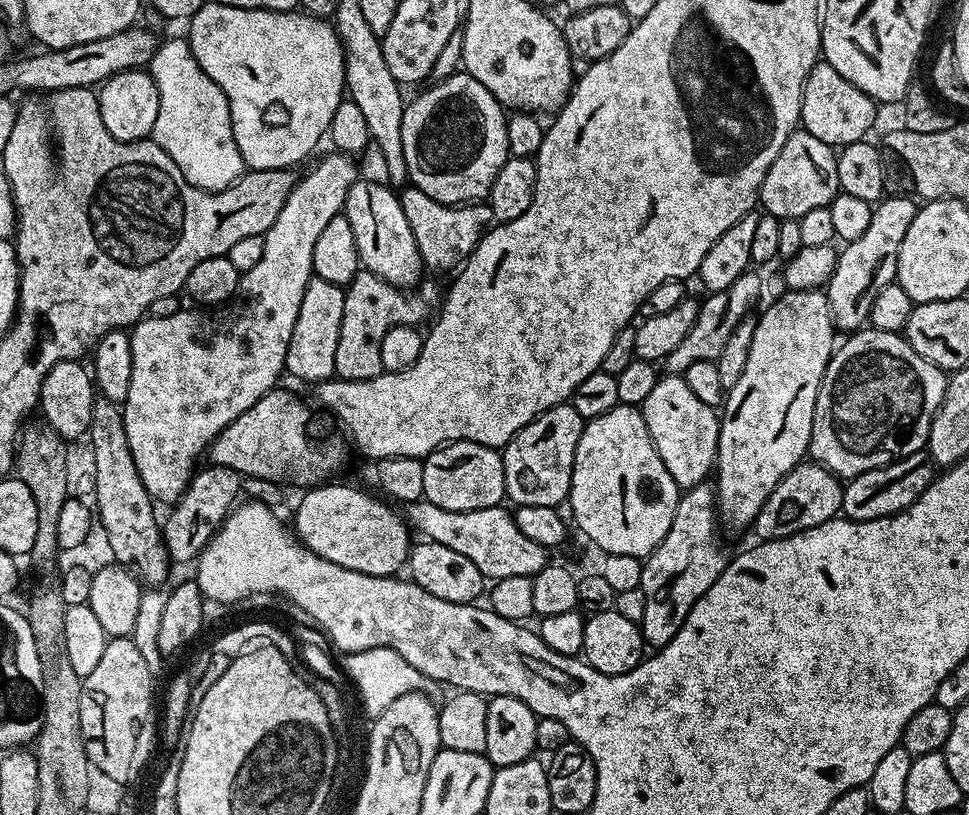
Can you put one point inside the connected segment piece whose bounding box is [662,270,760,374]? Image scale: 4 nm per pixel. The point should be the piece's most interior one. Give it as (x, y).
(720, 313)

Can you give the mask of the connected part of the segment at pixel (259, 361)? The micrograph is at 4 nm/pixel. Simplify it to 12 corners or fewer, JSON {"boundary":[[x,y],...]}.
{"boundary":[[322,157],[230,306],[145,315],[122,411],[175,504],[277,387],[314,242],[358,179]]}

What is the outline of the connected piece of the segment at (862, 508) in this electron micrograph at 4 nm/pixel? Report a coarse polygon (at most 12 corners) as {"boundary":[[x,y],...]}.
{"boundary":[[924,450],[844,484],[843,515],[873,520],[909,508],[930,486]]}

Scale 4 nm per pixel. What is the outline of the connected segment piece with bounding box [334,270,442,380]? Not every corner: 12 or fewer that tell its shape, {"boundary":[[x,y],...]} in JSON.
{"boundary":[[357,272],[344,293],[339,379],[384,371],[382,338],[427,321],[441,289]]}

